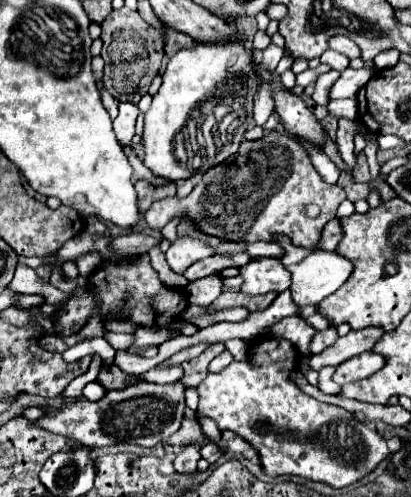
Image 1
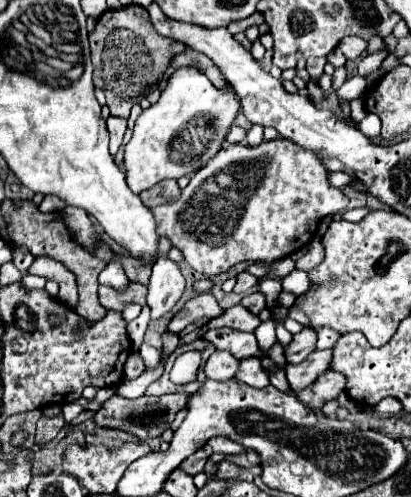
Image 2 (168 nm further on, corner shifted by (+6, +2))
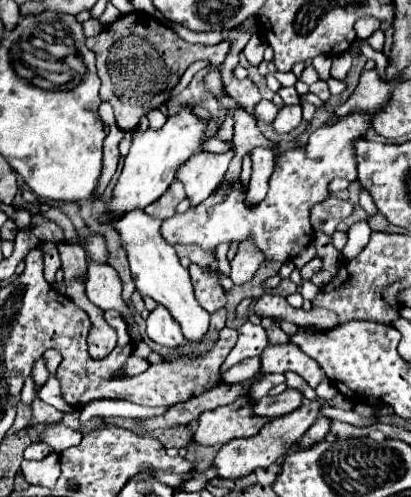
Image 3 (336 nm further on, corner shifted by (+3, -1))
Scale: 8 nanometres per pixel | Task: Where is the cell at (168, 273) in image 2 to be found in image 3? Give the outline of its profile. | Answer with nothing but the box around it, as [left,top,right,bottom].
[147,305,183,349]

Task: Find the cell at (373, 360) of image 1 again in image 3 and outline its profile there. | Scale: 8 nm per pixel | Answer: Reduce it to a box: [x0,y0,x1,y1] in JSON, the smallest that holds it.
[213,393,353,479]

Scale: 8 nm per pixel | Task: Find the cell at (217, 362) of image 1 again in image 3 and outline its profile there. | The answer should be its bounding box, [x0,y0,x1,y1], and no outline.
[223,357,261,385]

